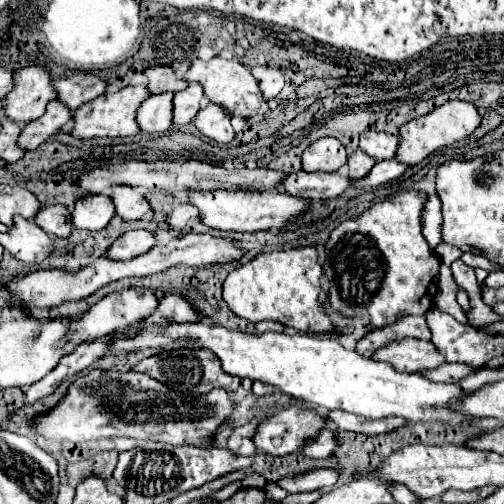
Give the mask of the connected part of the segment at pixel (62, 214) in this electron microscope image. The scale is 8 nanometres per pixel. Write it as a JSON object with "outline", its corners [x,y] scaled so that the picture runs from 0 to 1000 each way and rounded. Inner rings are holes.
{"outline":[[[87,409],[71,425],[67,440],[99,468],[115,468],[115,472],[135,472],[147,452],[139,417],[131,409]]]}

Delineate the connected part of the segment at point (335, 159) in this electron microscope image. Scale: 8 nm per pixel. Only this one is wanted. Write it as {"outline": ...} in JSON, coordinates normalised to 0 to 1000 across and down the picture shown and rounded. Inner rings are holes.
{"outline":[[[635,274],[599,306],[603,341],[667,341],[687,325],[687,298],[667,274]]]}

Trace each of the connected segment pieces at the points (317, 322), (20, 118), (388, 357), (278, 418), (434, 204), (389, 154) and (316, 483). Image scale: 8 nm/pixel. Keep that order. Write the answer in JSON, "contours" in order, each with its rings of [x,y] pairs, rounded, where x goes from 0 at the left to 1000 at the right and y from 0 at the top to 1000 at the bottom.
{"contours":[[[[623,488],[607,492],[579,492],[563,500],[536,500],[536,504],[516,504],[508,516],[496,524],[472,528],[464,540],[452,544],[444,560],[444,599],[452,611],[472,627],[484,631],[500,643],[520,639],[520,635],[544,635],[563,647],[575,647],[591,659],[611,659],[611,663],[659,663],[667,647],[659,643],[655,627],[643,615],[643,603],[631,595],[635,587],[635,548],[639,548],[639,528],[631,524],[631,496]]],[[[56,131],[28,147],[28,175],[8,194],[8,230],[32,246],[71,238],[103,198],[103,159],[91,135]]],[[[802,671],[802,675],[778,675],[762,687],[754,687],[738,714],[770,718],[782,726],[786,738],[829,738],[841,730],[865,730],[881,722],[881,710],[873,698],[865,698],[865,687],[845,683],[829,671]]],[[[611,798],[575,806],[571,813],[560,813],[552,821],[544,821],[540,829],[524,833],[508,861],[504,861],[504,881],[512,889],[520,889],[524,897],[540,901],[540,905],[567,905],[567,901],[587,901],[595,897],[611,877],[627,873],[627,865],[635,861],[635,853],[647,845],[643,837],[651,833],[651,825],[631,821],[631,813],[623,813]]],[[[853,389],[849,405],[841,409],[841,456],[837,460],[853,492],[865,496],[865,488],[877,480],[877,421],[873,421],[869,389]]],[[[730,258],[730,262],[722,262],[722,270],[714,270],[714,298],[726,302],[730,310],[738,310],[746,321],[782,313],[790,286],[794,286],[794,274],[766,266],[766,262]]],[[[635,929],[635,933],[595,940],[595,944],[560,948],[552,956],[552,964],[560,964],[571,976],[607,976],[607,972],[643,972],[643,976],[651,976],[655,968],[663,968],[667,956],[671,956],[671,940],[663,933]]]]}

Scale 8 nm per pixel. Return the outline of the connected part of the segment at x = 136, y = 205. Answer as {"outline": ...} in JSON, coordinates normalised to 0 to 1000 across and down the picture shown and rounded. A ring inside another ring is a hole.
{"outline":[[[254,369],[226,373],[222,401],[230,405],[230,425],[242,429],[246,437],[286,437],[286,433],[298,437],[306,421],[286,389],[286,377],[278,373],[254,373]]]}

